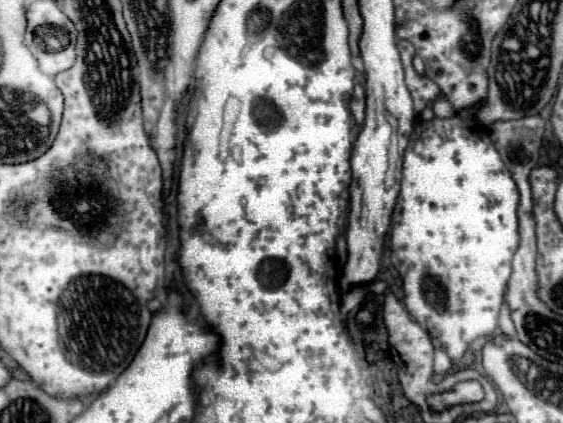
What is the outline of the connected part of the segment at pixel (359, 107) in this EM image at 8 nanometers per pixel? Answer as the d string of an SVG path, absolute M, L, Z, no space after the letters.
M357 83L355 85L355 91L353 91L353 97L351 97L351 113L353 113L353 119L361 125L363 123L363 117L365 117L365 91L363 87Z

